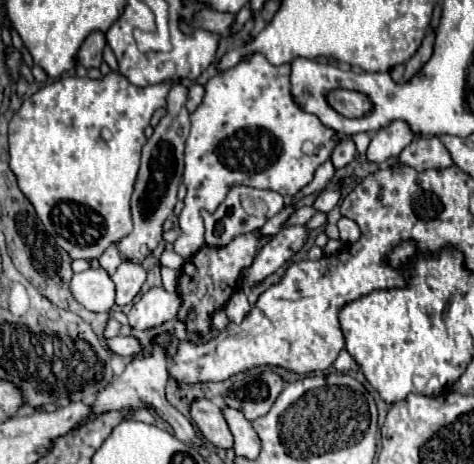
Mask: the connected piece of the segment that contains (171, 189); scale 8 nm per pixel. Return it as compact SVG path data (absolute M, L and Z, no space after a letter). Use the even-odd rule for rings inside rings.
M175 85L167 97L167 113L161 117L153 135L143 147L141 169L137 177L137 185L131 197L131 213L133 213L133 231L117 243L123 259L133 263L143 263L143 259L159 245L161 241L161 225L167 217L171 217L173 205L177 201L177 189L181 185L183 173L183 149L189 135L189 111L185 109L187 87Z

